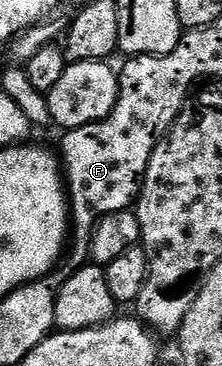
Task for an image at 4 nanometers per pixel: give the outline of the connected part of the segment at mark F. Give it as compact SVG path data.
M188 31L180 48L173 50L166 58L144 56L138 63L128 63L131 65L124 72L118 73L119 97L110 114L95 124L86 124L62 133L61 168L65 173L65 187L69 193L74 239L76 236L83 242L90 241L95 225L103 216L126 212L139 199L139 189L149 166L149 158L165 133L171 129L173 121L183 111L184 103L188 99L187 91L195 80L195 43L199 36L198 31Z

